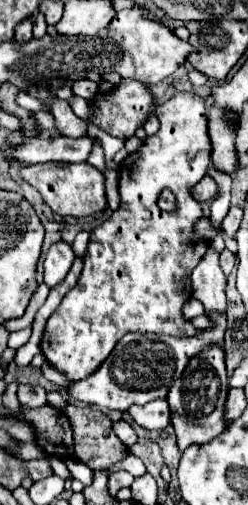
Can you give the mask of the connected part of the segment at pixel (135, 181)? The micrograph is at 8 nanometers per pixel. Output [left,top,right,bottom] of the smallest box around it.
[42,92,210,380]

